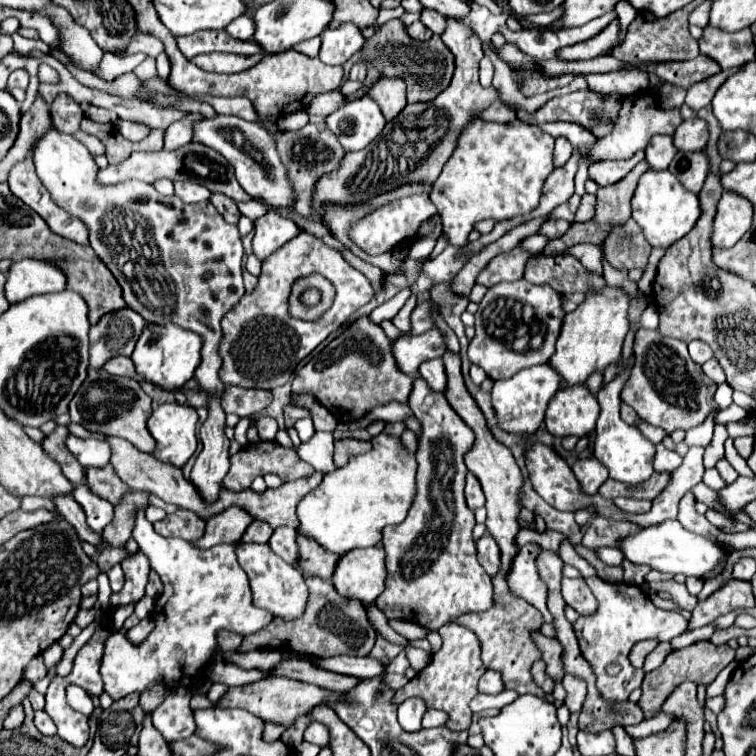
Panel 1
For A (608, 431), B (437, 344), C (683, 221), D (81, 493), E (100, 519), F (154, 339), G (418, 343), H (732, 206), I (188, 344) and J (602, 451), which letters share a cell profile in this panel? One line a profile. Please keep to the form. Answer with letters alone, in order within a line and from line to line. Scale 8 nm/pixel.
A J
B G
C
D E
F I
H

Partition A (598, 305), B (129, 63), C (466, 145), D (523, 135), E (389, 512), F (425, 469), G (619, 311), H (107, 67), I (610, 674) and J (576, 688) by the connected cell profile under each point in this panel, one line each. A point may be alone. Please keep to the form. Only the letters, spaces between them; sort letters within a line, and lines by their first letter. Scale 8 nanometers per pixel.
A G
B H
C D
E
F
I
J

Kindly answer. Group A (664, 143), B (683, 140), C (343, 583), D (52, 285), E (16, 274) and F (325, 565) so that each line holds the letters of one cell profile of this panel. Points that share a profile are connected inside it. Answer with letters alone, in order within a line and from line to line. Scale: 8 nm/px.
A
B
C
D E
F

